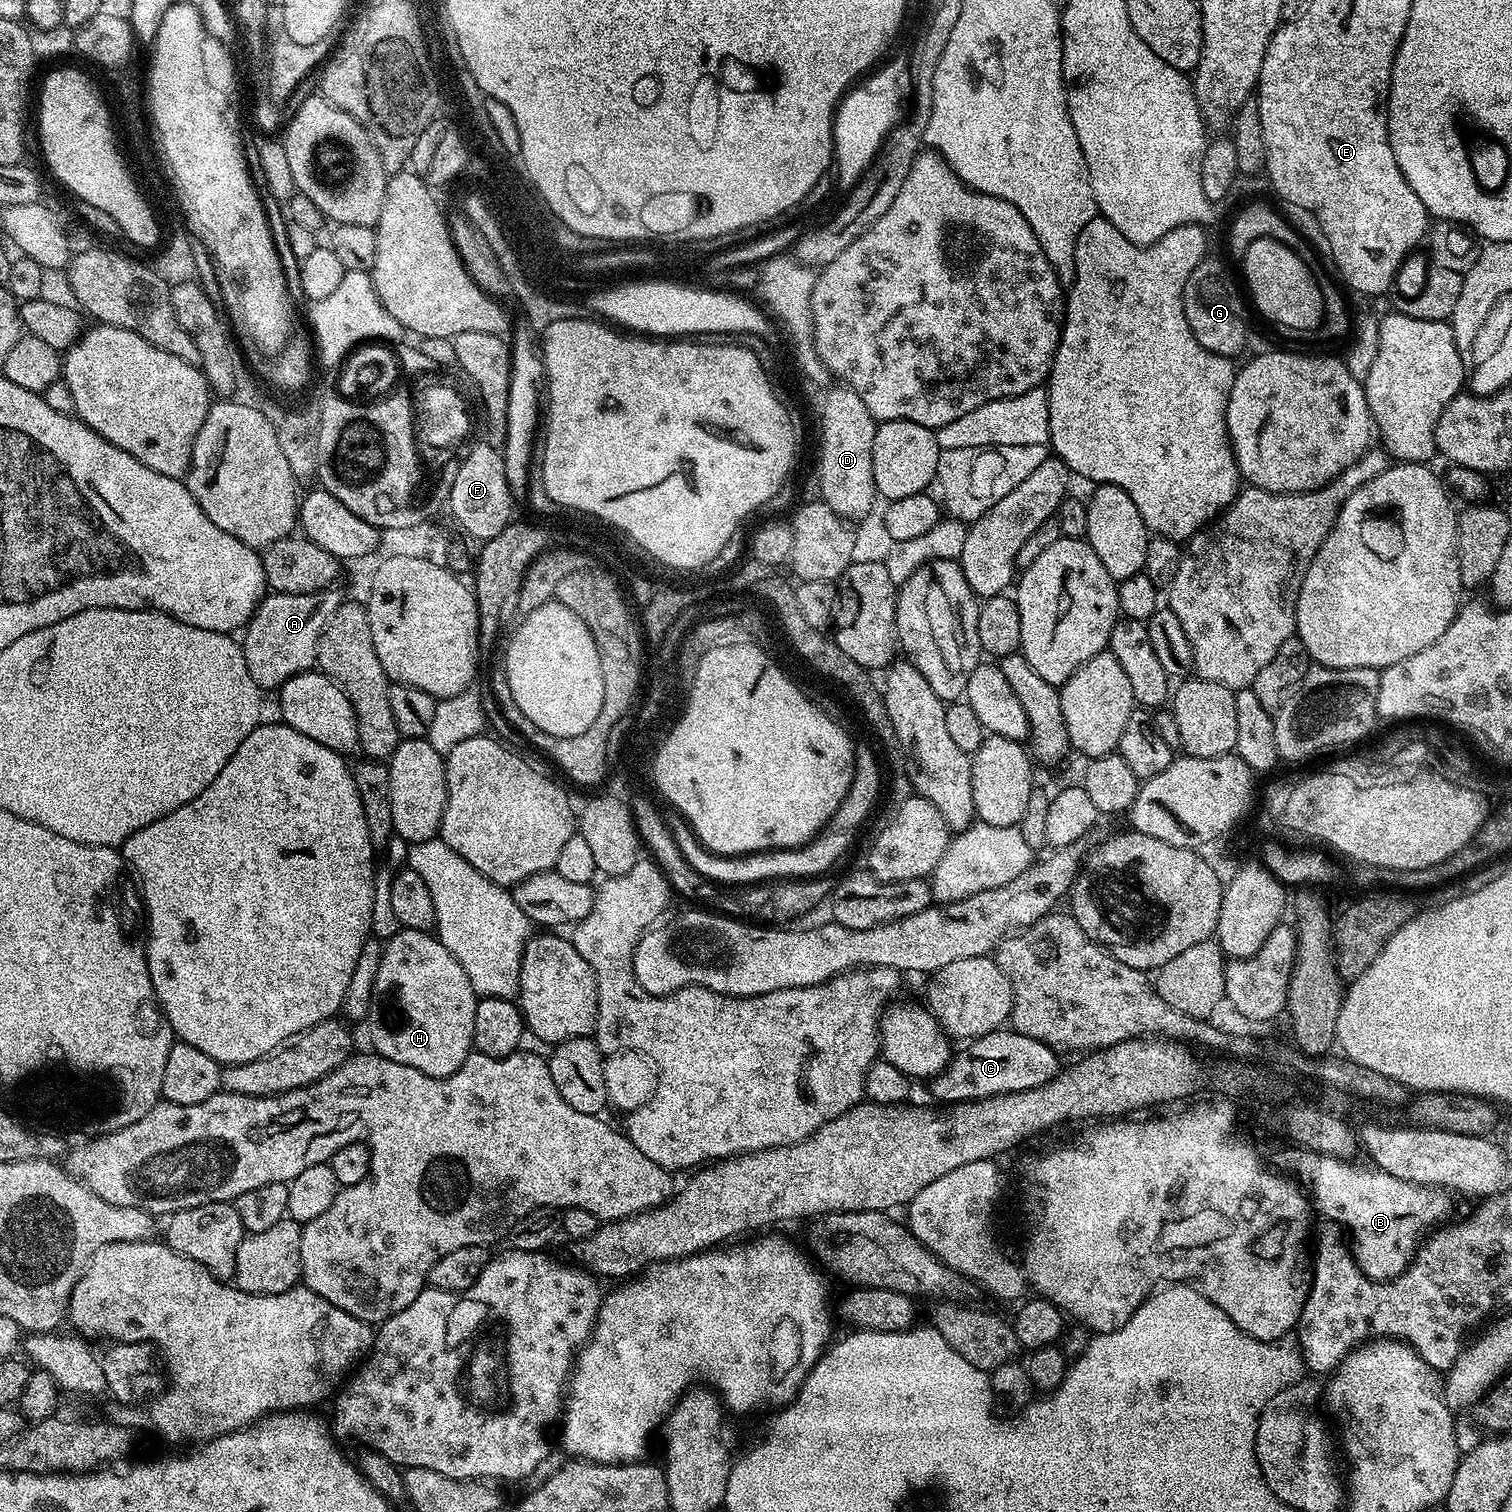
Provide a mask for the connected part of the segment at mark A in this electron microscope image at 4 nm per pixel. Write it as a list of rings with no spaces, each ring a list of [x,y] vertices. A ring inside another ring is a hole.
[[[336,590],[311,592],[308,596],[285,592],[265,595],[242,632],[246,670],[250,670],[250,678],[254,678],[259,688],[278,690],[290,678],[317,667],[316,647],[320,631],[341,600],[342,596]]]

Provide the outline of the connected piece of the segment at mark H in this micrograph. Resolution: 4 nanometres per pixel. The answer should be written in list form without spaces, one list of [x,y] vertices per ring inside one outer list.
[[[403,927],[387,939],[382,950],[366,1021],[372,1035],[371,1047],[377,1056],[385,1056],[390,1058],[390,1062],[398,1062],[402,1066],[414,1066],[414,1070],[422,1070],[422,1074],[427,1076],[454,1074],[468,1053],[473,1051],[477,999],[474,986],[470,986],[470,978],[466,978],[466,970],[462,970],[458,958],[442,946],[439,937],[429,931]]]

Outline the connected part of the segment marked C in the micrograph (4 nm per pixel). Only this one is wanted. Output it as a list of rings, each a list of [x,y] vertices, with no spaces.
[[[997,1030],[977,1036],[955,1053],[937,1076],[931,1077],[932,1096],[945,1105],[961,1100],[981,1100],[987,1096],[1030,1090],[1050,1082],[1062,1067],[1055,1048],[1015,1030]]]

